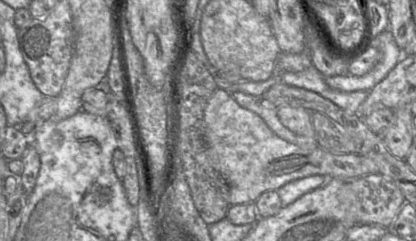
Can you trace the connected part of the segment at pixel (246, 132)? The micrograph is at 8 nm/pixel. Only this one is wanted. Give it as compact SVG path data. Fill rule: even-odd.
M217 89L205 107L204 116L205 141L207 155L213 168L221 175L229 187L230 205L255 203L259 196L266 192L279 189L284 184L312 176L322 175L331 178L358 178L378 173L376 163L370 158L359 154L334 154L317 146L314 149L303 149L278 137L263 119L256 113L241 107L231 93Z

